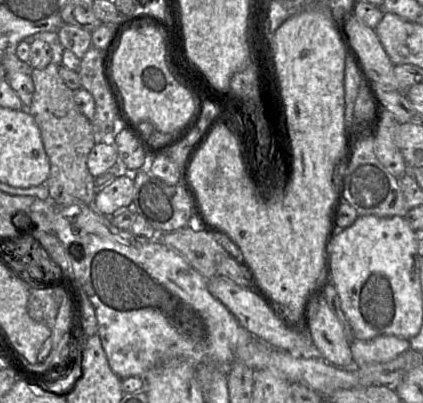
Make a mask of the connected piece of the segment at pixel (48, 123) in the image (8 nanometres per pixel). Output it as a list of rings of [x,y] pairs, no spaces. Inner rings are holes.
[[[51,62],[43,69],[33,69],[31,78],[34,93],[28,113],[34,118],[43,146],[49,158],[50,173],[46,181],[53,204],[83,203],[89,205],[95,198],[94,177],[88,170],[88,155],[96,143],[91,121],[85,117],[74,100],[74,91],[65,85],[59,75],[61,63]]]

